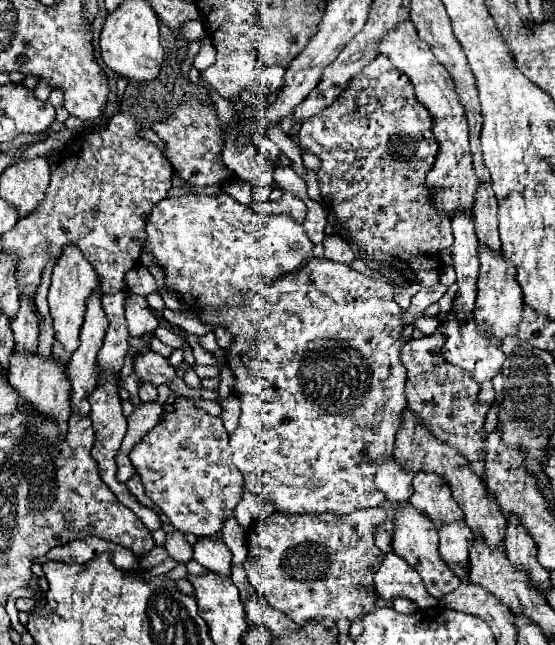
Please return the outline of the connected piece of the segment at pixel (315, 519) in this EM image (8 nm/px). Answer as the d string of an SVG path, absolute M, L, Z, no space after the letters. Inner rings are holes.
M382 507L358 509L350 515L284 515L278 511L264 515L248 529L248 533L256 533L244 561L248 581L270 607L282 611L296 625L312 623L312 619L356 621L376 605L374 573L384 553L374 545L374 527L384 519Z

